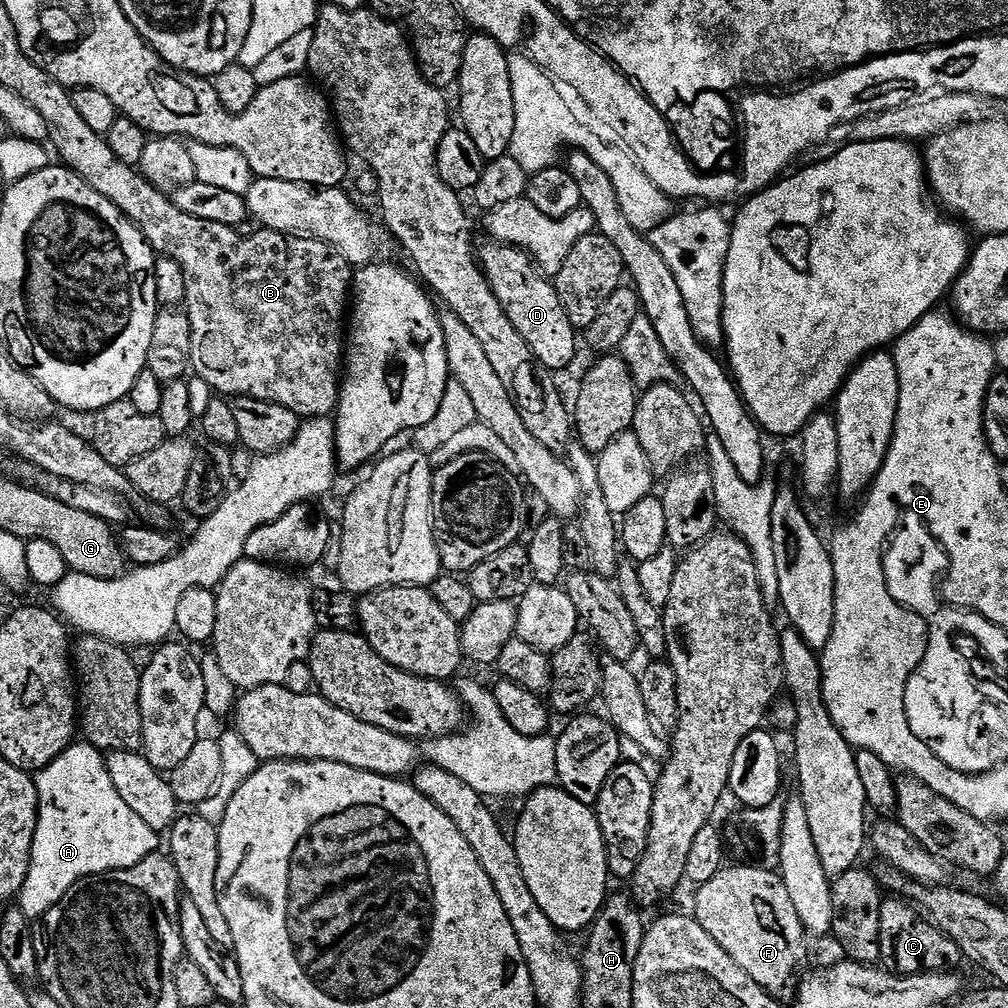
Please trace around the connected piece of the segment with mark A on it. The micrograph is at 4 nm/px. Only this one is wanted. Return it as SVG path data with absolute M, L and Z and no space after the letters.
M69 744L58 759L35 773L34 779L40 812L37 815L28 873L18 897L18 906L29 920L39 921L67 894L70 886L74 886L79 880L97 876L100 872L113 872L134 866L161 847L162 840L157 832L150 830L150 826L146 826L146 822L142 822L142 818L138 818L138 814L134 814L134 810L130 810L130 806L122 802L118 790L114 790L105 753L93 744Z

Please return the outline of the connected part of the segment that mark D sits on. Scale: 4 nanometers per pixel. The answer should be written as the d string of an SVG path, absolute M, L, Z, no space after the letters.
M499 242L479 245L478 259L489 286L494 290L506 318L514 322L514 330L526 338L526 346L543 368L560 374L576 360L576 336L578 330L566 318L566 310L556 293L556 285L536 266L536 261L520 248L505 246Z

